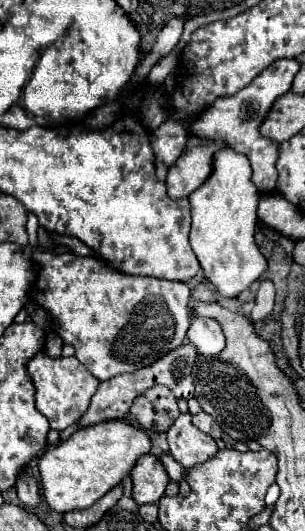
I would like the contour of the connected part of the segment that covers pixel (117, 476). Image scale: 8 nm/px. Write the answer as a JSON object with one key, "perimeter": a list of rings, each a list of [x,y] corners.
{"perimeter":[[[106,420],[76,430],[58,446],[38,456],[40,482],[46,504],[56,512],[82,510],[100,500],[124,476],[130,474],[138,456],[150,450],[150,438],[126,420]]]}

